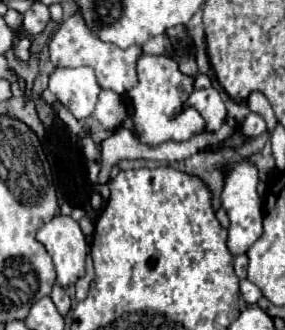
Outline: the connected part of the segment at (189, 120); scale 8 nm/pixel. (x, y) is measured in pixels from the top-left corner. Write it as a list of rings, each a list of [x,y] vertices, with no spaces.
[[[141,53],[137,61],[137,79],[137,85],[125,93],[125,99],[131,109],[133,133],[143,145],[157,147],[165,141],[187,141],[205,131],[205,119],[195,107],[187,105],[187,97],[195,91],[195,79],[179,73],[179,65],[175,65],[173,57]]]

